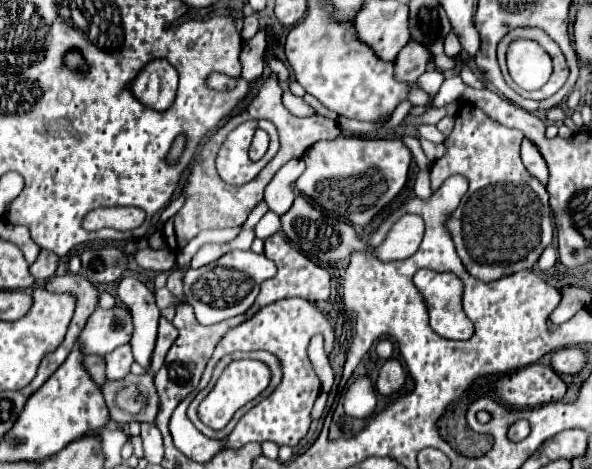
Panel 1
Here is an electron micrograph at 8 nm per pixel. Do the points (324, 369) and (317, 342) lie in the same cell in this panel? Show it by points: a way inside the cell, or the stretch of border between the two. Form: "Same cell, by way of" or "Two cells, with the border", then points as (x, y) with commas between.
Same cell, by way of (318, 356)

